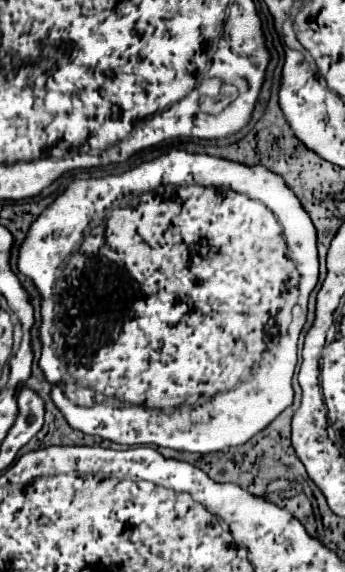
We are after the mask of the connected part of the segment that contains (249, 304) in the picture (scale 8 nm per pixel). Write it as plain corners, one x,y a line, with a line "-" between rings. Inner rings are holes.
170,146
165,152
152,160
142,161
134,168
122,173
107,174
100,179
72,181
70,187
32,223
28,237
20,247
18,269
24,275
28,275
40,289
42,298
42,324
38,327
39,340
42,344
40,367
46,379
52,383
54,403
56,407
60,407
70,427
80,429
86,435
100,435
120,445
158,445
158,447
170,447
176,451
212,453
212,451
222,451
222,449
246,443
252,435
268,427
294,401
292,375
298,361
296,343
306,321
308,295
318,281
316,227
312,225
310,215
302,209
296,195
288,191
288,185
284,183
284,179
262,165
246,167
242,163
232,163
232,161
224,161
224,159
216,159
208,155
192,155
178,146
-
172,183
180,183
180,185
200,183
204,187
200,185
180,187
-
296,303
302,303
302,317
292,315
292,309
296,307

